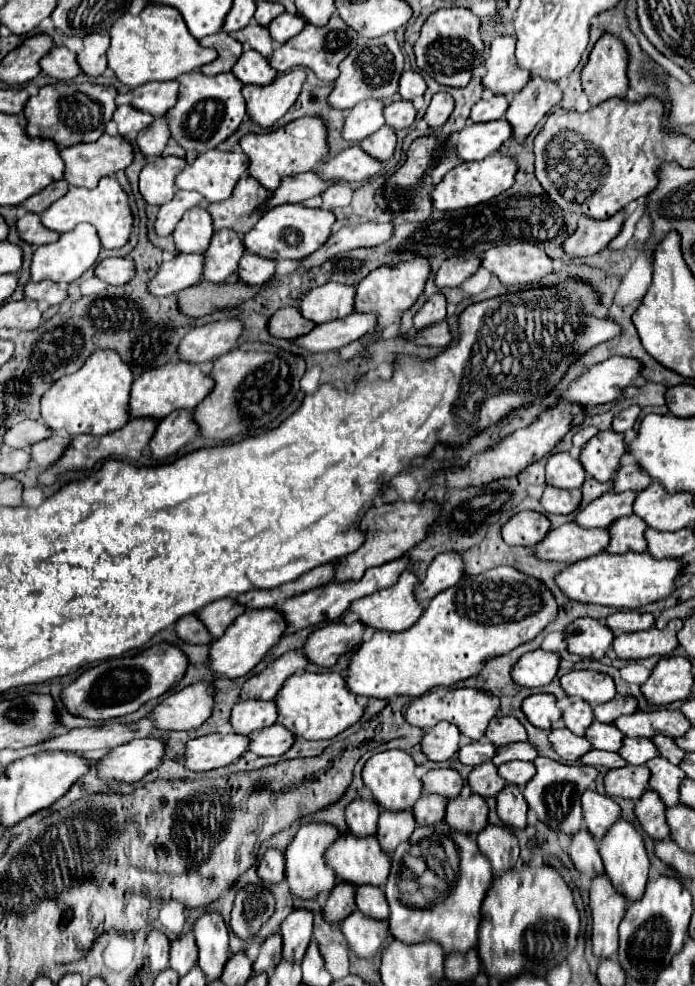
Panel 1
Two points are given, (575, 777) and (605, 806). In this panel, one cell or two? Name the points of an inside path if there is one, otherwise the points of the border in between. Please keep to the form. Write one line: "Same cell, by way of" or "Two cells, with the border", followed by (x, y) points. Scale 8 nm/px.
Two cells, with the border (584, 828), (584, 813), (581, 805), (581, 797), (583, 796), (583, 793), (586, 793), (588, 790), (593, 789)

